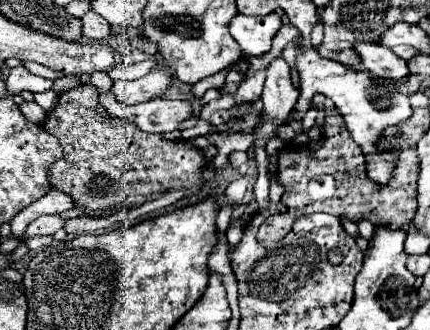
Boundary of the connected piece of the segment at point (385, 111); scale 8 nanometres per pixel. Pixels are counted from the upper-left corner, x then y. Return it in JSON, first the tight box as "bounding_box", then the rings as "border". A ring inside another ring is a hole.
{"bounding_box":[295,48,412,184],"border":[[[298,48],[298,56],[296,56],[296,68],[300,74],[300,96],[295,105],[297,119],[302,119],[310,108],[310,102],[317,93],[324,94],[326,98],[330,98],[336,108],[340,110],[346,128],[350,130],[352,138],[356,140],[356,144],[362,148],[364,156],[366,156],[366,166],[368,166],[368,178],[372,182],[378,184],[388,184],[392,178],[392,172],[396,168],[396,154],[390,152],[390,148],[380,148],[378,142],[382,138],[384,128],[388,126],[396,126],[404,120],[408,120],[412,116],[412,106],[408,96],[400,94],[396,90],[396,86],[392,86],[390,82],[384,82],[378,78],[378,84],[374,80],[372,74],[368,72],[360,72],[360,70],[348,70],[346,66],[340,66],[338,62],[320,58],[316,48],[302,52]],[[394,96],[400,96],[400,100],[396,102]]]}

